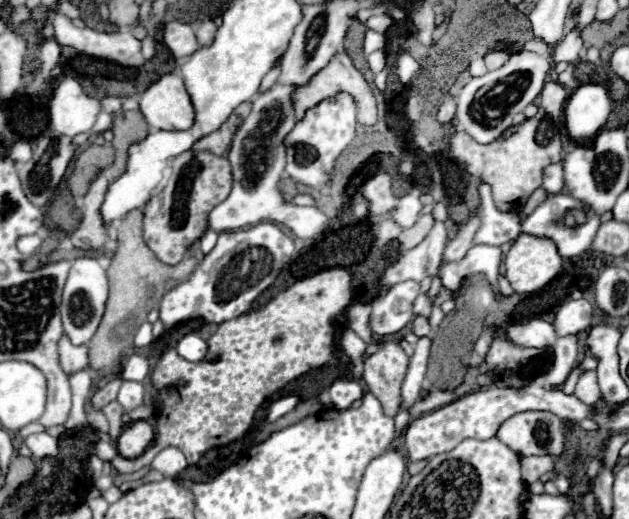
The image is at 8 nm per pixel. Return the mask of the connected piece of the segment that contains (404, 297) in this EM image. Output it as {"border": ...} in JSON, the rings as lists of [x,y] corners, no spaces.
{"border":[[[408,280],[392,286],[386,296],[378,296],[372,302],[372,332],[378,336],[398,334],[414,318],[412,302],[418,292],[420,286]]]}

